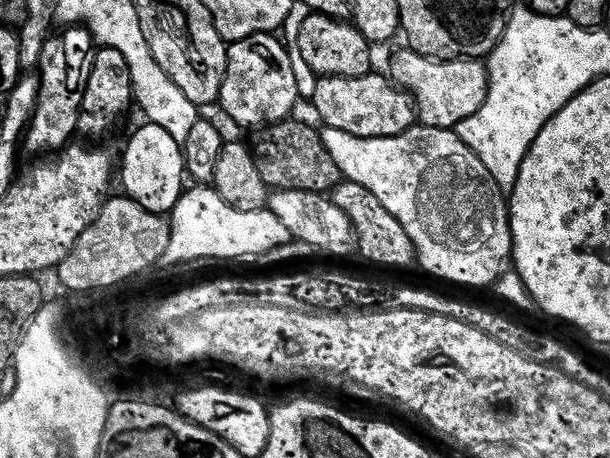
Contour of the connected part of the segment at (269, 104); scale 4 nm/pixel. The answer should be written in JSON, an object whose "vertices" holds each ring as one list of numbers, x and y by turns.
{"vertices":[[268,32,232,41,219,108,235,123,252,130,261,130,290,119,297,104,297,72,293,69,292,59,294,57,288,47,276,35]]}

